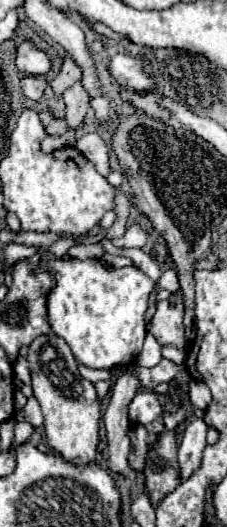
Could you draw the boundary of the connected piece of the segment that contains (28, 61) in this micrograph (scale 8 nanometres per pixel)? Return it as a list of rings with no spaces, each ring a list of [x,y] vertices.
[[[22,43],[18,47],[16,65],[24,75],[44,75],[50,71],[50,59],[32,43]]]

